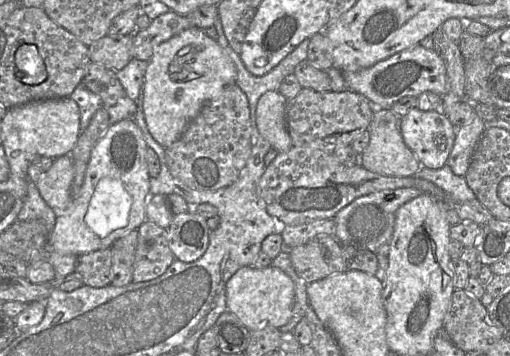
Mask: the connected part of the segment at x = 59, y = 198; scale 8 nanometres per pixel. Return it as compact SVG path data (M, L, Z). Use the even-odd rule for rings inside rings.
M70 155L54 160L52 167L43 173L35 185L42 199L57 213L67 210L71 204L71 184L74 165Z

